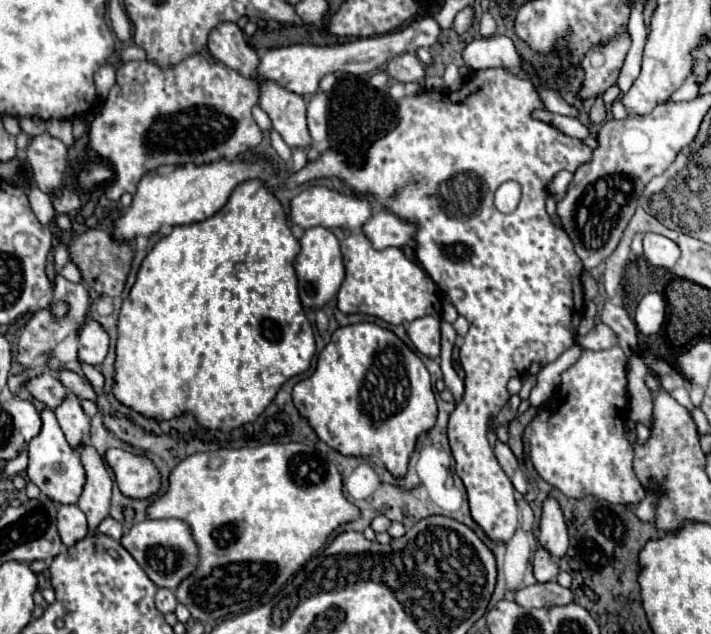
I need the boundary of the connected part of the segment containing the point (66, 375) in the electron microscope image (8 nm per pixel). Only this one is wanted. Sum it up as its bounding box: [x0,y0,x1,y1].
[59,371,97,403]

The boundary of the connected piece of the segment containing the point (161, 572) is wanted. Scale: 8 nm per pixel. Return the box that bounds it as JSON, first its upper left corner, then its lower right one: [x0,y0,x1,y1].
[121,519,199,589]

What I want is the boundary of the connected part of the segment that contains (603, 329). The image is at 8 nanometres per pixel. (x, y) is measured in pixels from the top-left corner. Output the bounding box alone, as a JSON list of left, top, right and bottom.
[577,323,617,351]

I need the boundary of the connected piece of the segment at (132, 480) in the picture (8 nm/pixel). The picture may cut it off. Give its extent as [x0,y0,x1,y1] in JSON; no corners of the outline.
[105,449,161,499]

